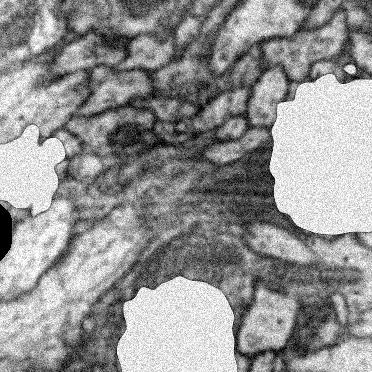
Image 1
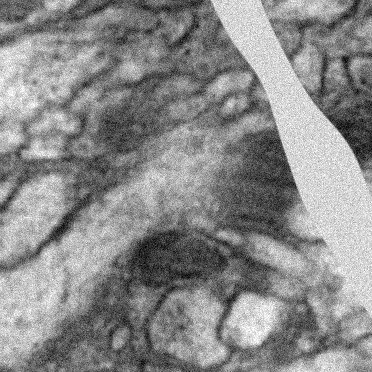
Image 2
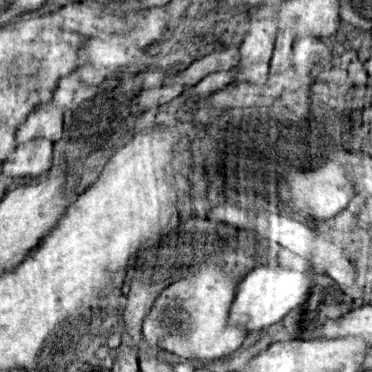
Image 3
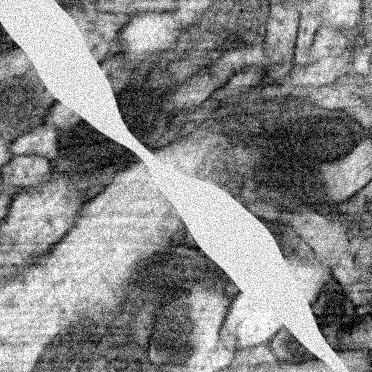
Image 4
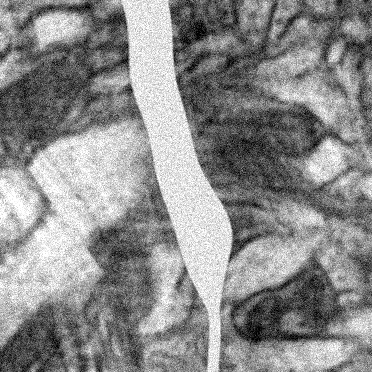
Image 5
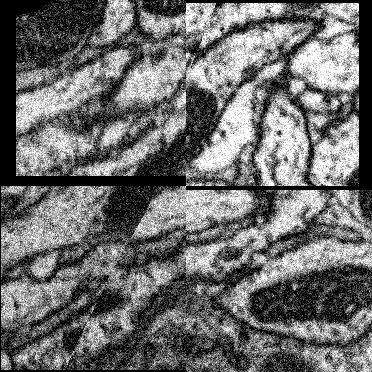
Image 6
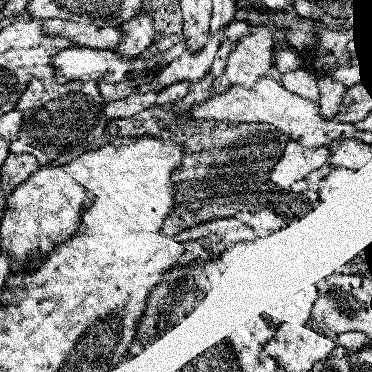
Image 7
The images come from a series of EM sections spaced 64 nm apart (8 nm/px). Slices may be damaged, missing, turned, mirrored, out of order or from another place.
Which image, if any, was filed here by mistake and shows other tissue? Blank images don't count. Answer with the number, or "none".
6

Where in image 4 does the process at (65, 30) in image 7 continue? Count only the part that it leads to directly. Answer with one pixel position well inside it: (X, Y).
(120, 3)

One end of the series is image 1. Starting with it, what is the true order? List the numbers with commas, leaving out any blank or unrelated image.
1, 2, 3, 4, 5, 7

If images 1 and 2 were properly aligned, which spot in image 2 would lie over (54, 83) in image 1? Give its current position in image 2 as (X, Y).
(55, 60)

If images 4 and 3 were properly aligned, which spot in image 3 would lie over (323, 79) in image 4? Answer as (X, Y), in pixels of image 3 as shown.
(298, 84)

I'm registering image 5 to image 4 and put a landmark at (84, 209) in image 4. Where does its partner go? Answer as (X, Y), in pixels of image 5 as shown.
(44, 206)

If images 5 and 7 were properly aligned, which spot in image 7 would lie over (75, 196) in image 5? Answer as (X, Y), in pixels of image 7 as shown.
(133, 240)

